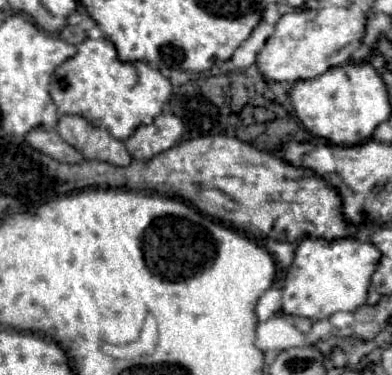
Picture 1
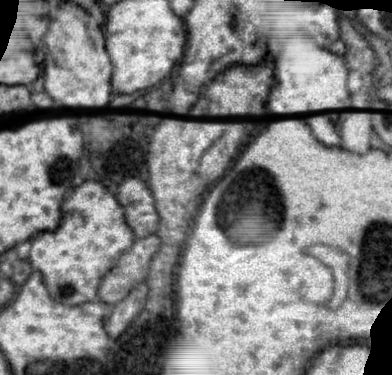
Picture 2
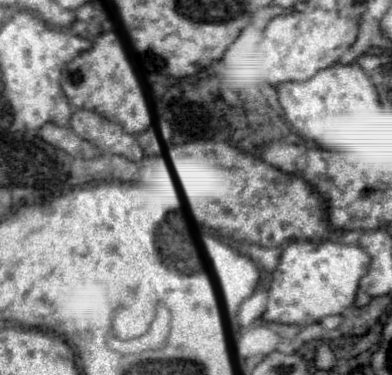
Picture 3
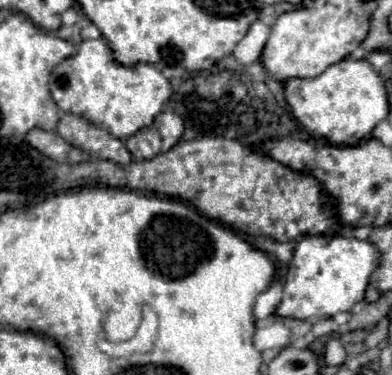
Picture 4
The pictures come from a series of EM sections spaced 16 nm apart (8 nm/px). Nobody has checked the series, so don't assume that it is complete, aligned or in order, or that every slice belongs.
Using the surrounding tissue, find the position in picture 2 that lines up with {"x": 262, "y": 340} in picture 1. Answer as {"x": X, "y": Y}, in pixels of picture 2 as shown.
{"x": 359, "y": 145}

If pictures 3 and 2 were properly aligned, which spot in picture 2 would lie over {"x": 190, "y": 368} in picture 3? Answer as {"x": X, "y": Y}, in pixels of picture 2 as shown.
{"x": 373, "y": 235}

